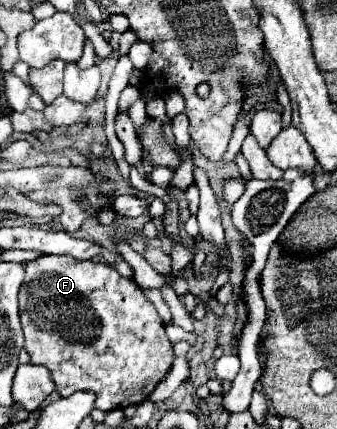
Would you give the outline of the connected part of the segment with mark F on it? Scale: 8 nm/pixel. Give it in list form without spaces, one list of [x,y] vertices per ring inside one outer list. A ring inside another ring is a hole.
[[[39,256],[27,262],[25,280],[19,290],[19,316],[25,334],[23,348],[33,364],[41,364],[51,372],[55,392],[71,396],[73,392],[89,390],[97,396],[95,406],[105,412],[147,400],[175,358],[171,342],[165,336],[165,324],[141,288],[115,268],[93,260],[81,262],[67,256]]]

